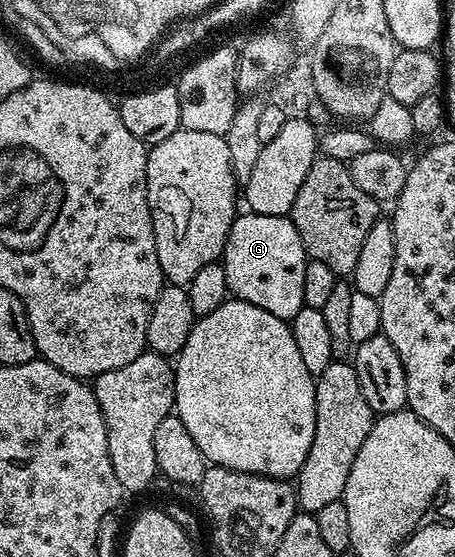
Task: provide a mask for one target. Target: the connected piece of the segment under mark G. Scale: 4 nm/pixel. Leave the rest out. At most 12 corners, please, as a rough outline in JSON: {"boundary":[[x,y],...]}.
{"boundary":[[289,216],[235,217],[220,259],[230,294],[287,320],[306,249]]}

